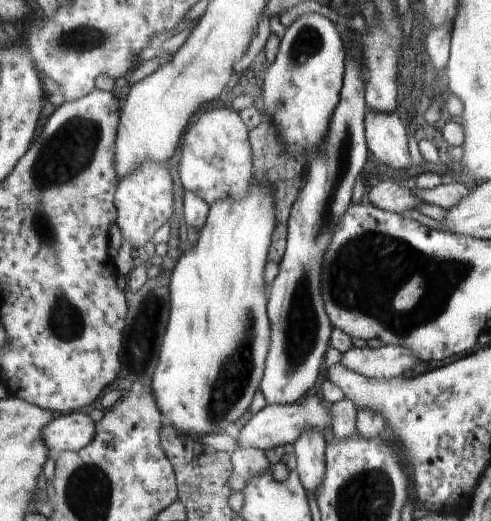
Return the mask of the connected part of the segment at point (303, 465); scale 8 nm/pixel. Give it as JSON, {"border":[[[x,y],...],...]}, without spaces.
{"border":[[[315,429],[303,431],[303,435],[294,443],[297,460],[295,471],[301,476],[307,493],[313,493],[313,497],[325,479],[325,446],[323,434]]]}

